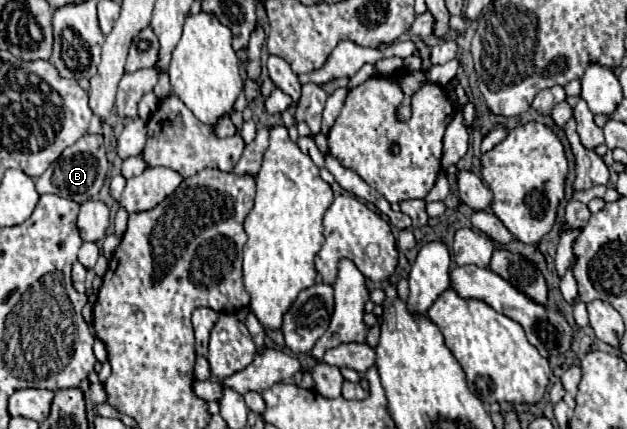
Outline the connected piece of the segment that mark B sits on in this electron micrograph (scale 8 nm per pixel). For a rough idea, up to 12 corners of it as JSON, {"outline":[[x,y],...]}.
{"outline":[[85,134],[37,180],[39,194],[83,204],[109,164],[103,136]]}

